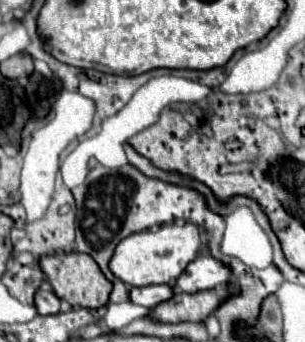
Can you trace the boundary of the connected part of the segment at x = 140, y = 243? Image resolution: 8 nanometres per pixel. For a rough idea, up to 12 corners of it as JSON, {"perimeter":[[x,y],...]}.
{"perimeter":[[199,226],[125,238],[111,272],[129,286],[173,284],[201,246]]}

